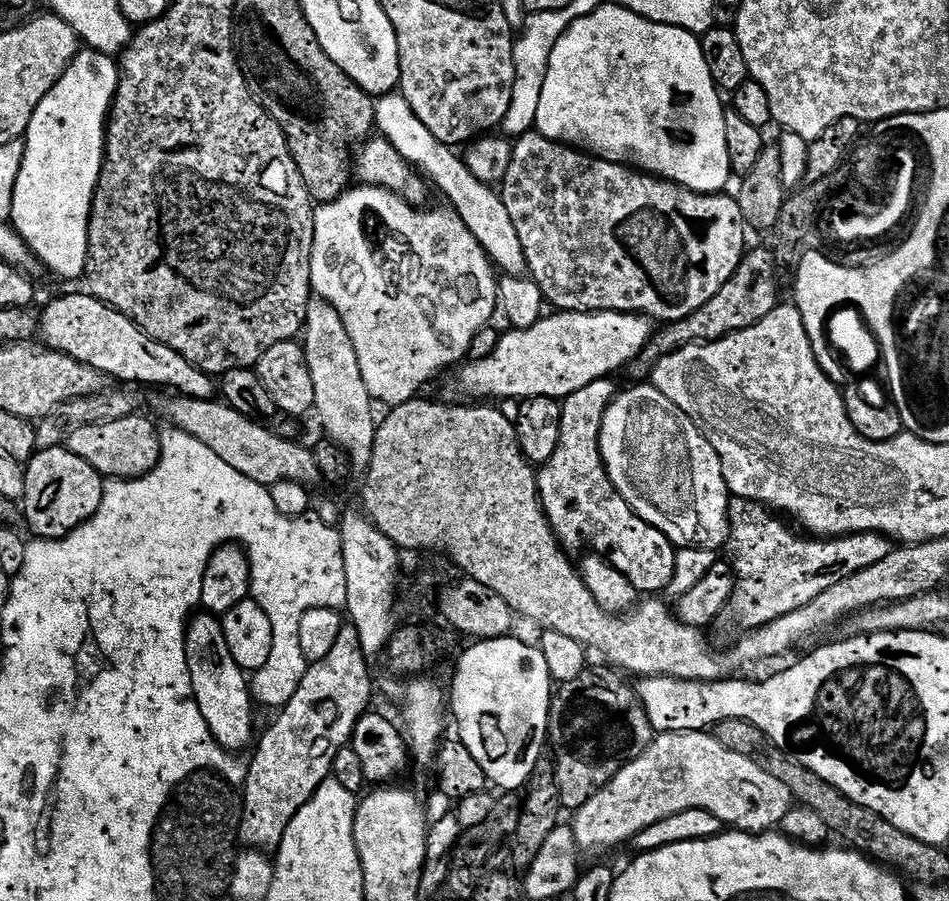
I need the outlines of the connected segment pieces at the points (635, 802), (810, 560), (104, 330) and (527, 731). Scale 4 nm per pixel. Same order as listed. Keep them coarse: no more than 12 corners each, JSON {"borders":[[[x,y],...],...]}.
{"borders":[[[708,732],[659,733],[570,827],[585,853],[710,810],[763,834],[788,786]],[[756,502],[728,510],[727,642],[882,562],[879,532],[795,536]],[[91,294],[52,300],[38,336],[128,384],[210,400],[213,377]],[[509,634],[456,664],[460,743],[505,793],[545,755],[554,682]]]}

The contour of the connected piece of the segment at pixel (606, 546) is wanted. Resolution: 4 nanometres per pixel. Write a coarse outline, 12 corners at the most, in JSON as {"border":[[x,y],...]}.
{"border":[[612,378],[564,397],[540,504],[561,548],[585,544],[637,593],[678,549],[610,482],[600,453]]}

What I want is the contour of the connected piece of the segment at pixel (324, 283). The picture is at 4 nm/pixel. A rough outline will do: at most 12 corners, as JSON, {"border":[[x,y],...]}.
{"border":[[384,188],[314,211],[313,293],[389,409],[467,357],[498,272]]}

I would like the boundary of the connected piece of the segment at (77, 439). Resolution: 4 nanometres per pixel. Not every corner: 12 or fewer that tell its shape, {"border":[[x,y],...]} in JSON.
{"border":[[143,414],[74,430],[67,448],[105,478],[137,480],[160,461]]}

